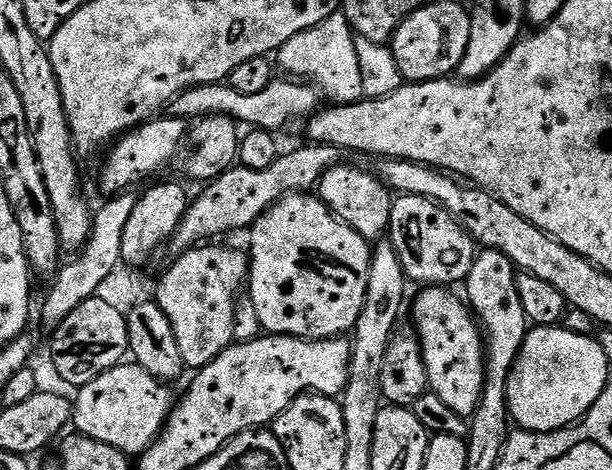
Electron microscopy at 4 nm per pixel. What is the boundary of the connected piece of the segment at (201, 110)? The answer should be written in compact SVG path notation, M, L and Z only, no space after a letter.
M302 80L284 81L273 81L269 84L269 88L264 88L262 92L250 96L237 92L237 88L223 82L213 82L209 86L193 86L179 95L177 114L184 120L200 120L207 115L219 115L231 118L236 124L242 124L247 128L280 132L279 130L285 129L290 122L302 123L310 118L321 106L319 103L321 94L314 85Z

